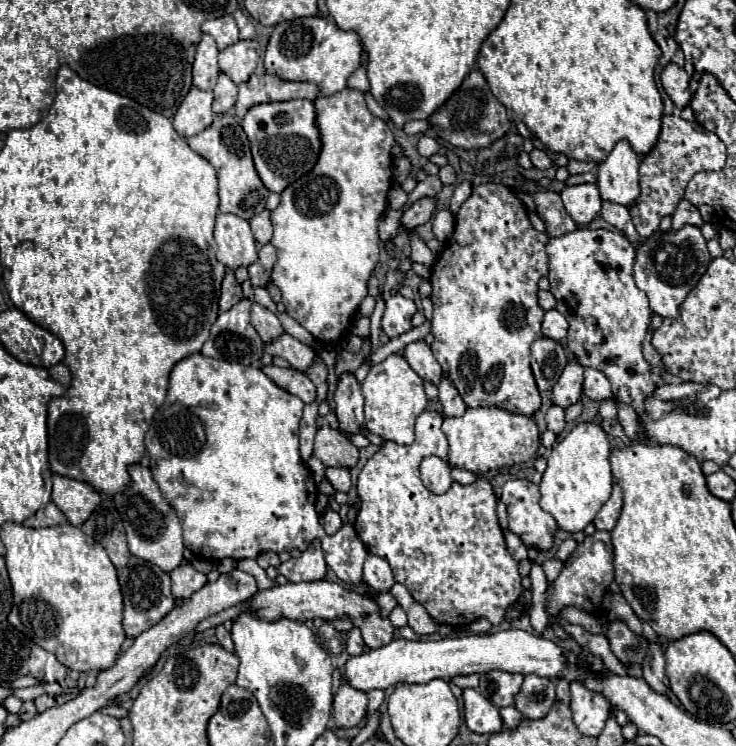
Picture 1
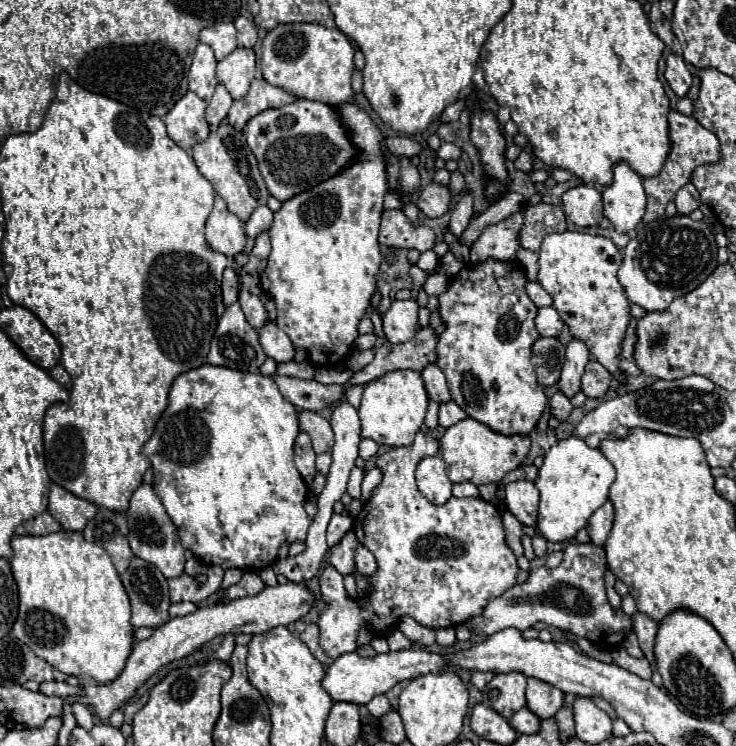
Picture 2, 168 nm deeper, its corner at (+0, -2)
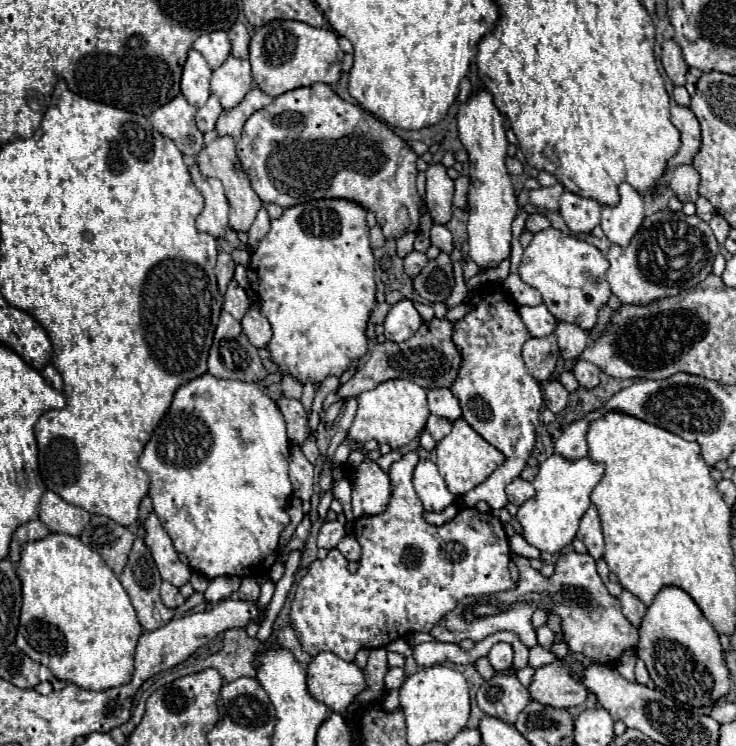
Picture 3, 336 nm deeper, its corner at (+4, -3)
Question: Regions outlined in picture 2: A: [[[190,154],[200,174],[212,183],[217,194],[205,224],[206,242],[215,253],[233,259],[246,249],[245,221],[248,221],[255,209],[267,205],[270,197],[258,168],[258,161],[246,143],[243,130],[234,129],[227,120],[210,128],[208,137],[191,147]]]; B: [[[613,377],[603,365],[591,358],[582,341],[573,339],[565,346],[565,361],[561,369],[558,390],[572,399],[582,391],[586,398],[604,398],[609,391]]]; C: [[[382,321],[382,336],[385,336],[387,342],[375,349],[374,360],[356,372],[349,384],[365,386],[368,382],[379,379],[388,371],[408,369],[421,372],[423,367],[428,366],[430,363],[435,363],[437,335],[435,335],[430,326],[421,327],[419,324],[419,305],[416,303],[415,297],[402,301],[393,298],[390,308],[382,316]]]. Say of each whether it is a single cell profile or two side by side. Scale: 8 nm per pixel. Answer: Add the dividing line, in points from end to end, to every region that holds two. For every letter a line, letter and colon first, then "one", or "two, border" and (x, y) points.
A: two, border (217, 196), (221, 198), (229, 210), (244, 222)
B: two, border (590, 357), (581, 374), (581, 390)
C: two, border (421, 327), (411, 338), (403, 342), (387, 342)

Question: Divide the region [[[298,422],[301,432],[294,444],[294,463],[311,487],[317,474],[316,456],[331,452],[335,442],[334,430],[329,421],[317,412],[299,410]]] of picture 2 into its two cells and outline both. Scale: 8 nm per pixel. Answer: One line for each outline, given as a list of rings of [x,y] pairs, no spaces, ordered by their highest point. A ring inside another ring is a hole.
[[[299,410],[298,422],[300,430],[308,433],[317,455],[331,452],[335,436],[334,430],[327,419],[317,412]]]
[[[305,431],[299,432],[294,444],[294,463],[306,484],[310,487],[317,474],[315,467],[316,456],[317,453],[314,452],[308,433],[305,433]]]

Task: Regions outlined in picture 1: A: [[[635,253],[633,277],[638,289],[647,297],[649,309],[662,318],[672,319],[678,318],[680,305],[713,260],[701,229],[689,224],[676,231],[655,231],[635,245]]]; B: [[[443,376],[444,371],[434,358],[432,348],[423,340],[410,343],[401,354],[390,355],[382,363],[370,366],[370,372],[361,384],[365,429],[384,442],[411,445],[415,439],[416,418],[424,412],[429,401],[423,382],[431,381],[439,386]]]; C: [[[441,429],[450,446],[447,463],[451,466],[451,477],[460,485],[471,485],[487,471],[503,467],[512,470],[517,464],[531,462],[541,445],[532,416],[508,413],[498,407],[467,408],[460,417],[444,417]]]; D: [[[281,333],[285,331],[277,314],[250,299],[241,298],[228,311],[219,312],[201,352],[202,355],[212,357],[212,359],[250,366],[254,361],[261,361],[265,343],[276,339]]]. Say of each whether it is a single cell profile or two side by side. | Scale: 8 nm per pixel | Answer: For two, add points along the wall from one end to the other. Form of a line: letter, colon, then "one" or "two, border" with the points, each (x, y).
A: one
B: two, border (401, 353), (403, 358), (423, 381)
C: two, border (451, 467), (465, 468), (477, 475)
D: two, border (252, 302), (248, 309), (249, 321), (264, 344)

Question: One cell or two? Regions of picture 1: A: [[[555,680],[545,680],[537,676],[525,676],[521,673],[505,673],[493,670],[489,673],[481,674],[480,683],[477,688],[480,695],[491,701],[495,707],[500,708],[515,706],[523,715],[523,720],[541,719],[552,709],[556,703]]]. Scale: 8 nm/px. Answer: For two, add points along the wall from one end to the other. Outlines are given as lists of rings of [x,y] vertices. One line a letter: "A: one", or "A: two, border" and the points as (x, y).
A: two, border (525, 676), (514, 697), (515, 705)

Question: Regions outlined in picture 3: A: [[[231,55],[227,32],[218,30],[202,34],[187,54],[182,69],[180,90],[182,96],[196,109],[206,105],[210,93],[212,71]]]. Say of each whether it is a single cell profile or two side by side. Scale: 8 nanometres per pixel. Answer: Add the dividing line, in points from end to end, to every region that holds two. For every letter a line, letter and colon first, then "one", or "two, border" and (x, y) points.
A: two, border (192, 49), (195, 49), (203, 57), (212, 70)

